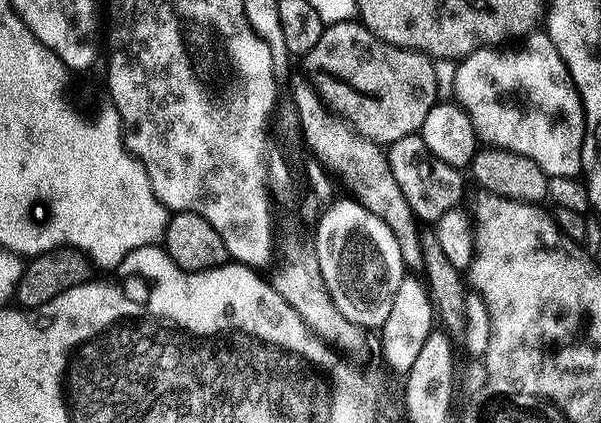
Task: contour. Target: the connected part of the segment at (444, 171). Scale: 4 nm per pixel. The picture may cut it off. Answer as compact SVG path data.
M419 133L398 137L393 143L387 144L386 154L390 173L394 173L394 181L398 181L398 189L402 189L406 205L410 205L412 214L421 224L434 225L442 213L450 213L461 206L465 172L454 165L446 165L446 161L438 161L438 157L426 149L426 141L422 141Z

